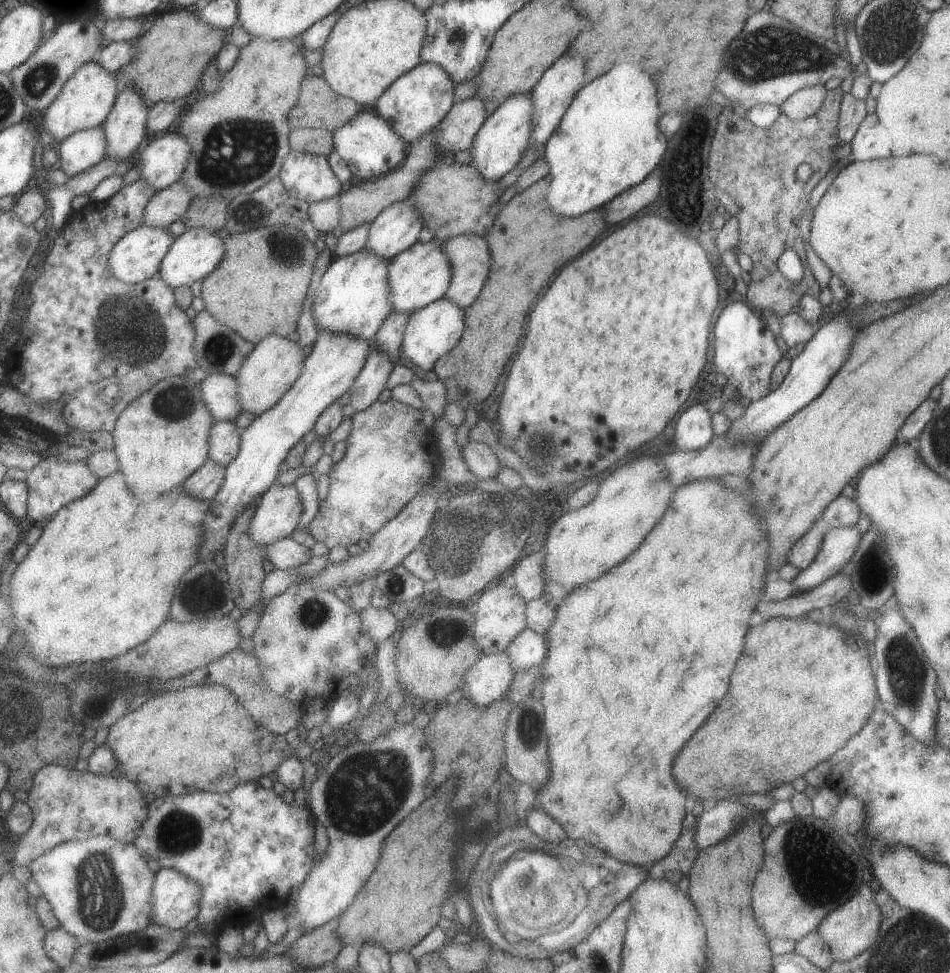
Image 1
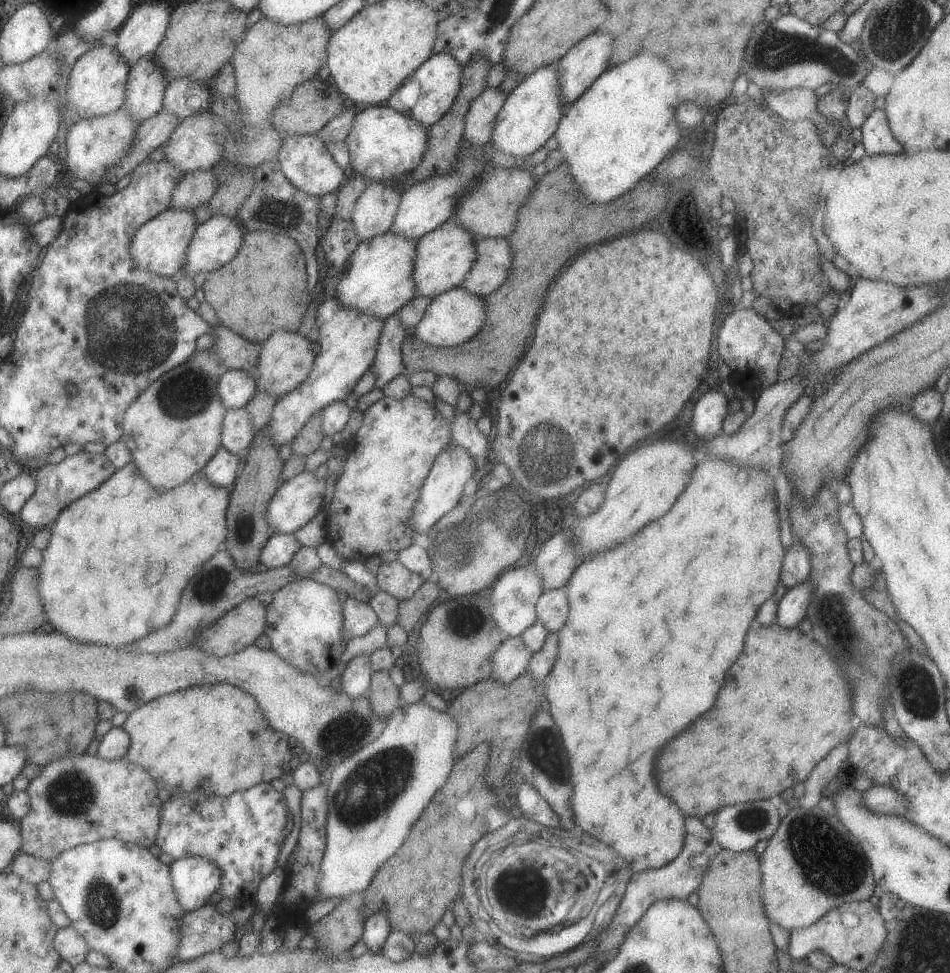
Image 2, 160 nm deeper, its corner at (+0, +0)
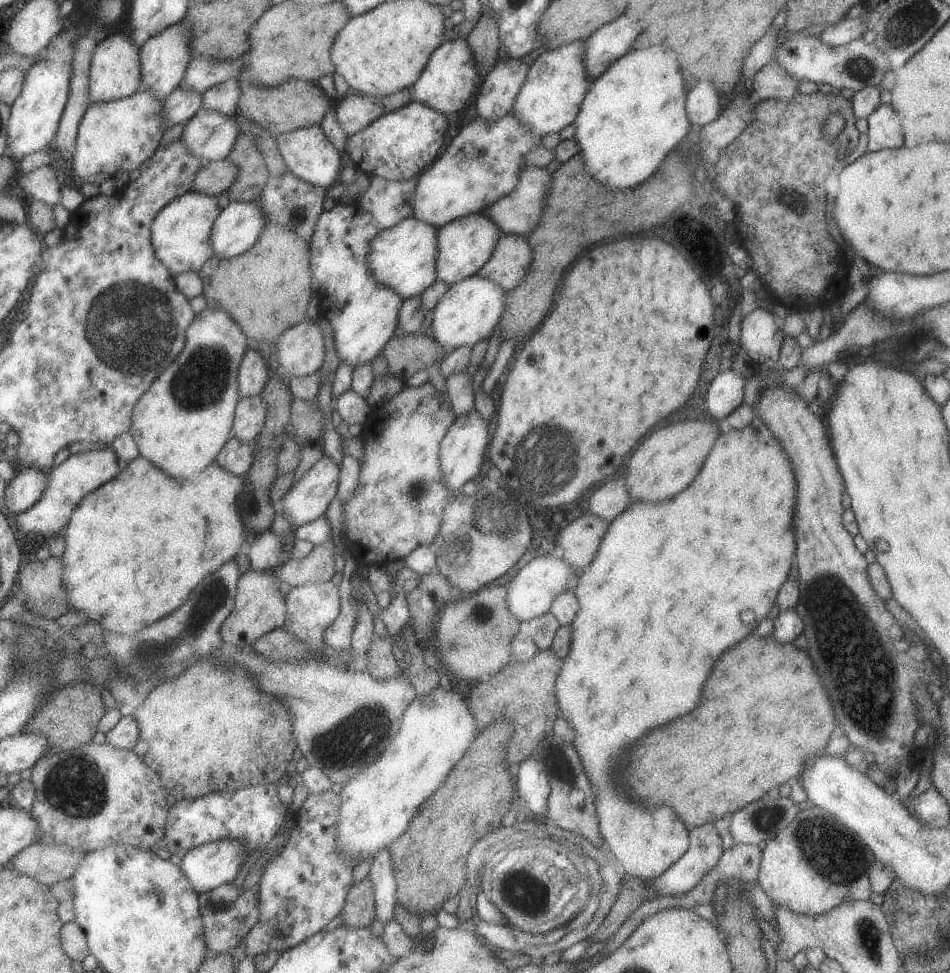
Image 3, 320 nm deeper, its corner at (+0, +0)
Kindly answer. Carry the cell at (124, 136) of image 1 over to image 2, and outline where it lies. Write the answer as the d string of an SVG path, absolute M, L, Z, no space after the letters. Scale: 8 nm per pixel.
M149 53L132 66L131 80L125 106L130 119L141 126L152 119L164 106L163 99L168 85L163 61Z

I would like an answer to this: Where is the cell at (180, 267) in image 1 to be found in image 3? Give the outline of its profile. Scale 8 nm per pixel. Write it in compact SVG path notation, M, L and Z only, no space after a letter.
M233 202L220 210L210 235L215 260L246 253L259 238L265 216L256 202Z

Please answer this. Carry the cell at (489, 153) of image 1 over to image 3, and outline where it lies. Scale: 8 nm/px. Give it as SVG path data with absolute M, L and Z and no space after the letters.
M574 41L558 48L545 49L533 60L510 111L527 134L542 139L545 134L559 132L573 123L579 104L592 83L585 74L583 51L584 42Z

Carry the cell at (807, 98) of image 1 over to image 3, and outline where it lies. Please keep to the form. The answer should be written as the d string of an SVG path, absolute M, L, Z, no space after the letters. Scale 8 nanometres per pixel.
M772 59L752 76L752 93L760 101L787 102L798 93L797 82Z

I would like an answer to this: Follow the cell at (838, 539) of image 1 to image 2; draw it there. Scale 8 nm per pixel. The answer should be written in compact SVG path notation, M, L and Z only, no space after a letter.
M807 578L785 591L776 608L776 623L780 627L792 629L805 618L811 589L812 586Z

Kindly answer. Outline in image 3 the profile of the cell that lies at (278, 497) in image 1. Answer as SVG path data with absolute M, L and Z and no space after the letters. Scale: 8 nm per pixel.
M323 454L303 476L283 494L277 508L287 516L293 528L322 516L336 495L340 466Z

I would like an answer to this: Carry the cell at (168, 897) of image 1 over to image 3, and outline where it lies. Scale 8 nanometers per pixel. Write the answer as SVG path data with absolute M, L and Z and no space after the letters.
M235 840L209 842L182 852L178 867L190 880L194 892L205 894L233 881L248 854L243 844Z

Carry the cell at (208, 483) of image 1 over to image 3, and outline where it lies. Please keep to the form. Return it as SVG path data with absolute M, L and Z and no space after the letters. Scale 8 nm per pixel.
M232 437L227 440L223 449L219 450L215 462L223 470L227 470L227 473L233 474L233 476L245 477L252 464L252 450L252 444L243 444L243 442L239 442L239 440Z

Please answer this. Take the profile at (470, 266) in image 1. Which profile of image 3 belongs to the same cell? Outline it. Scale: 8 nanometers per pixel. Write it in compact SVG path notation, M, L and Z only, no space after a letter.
M500 234L491 250L491 256L481 268L479 275L495 282L503 291L514 290L523 281L527 266L531 265L531 248L527 237L517 234Z

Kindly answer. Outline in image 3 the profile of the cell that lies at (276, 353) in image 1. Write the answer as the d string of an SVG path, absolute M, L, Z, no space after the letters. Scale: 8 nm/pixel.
M302 320L287 328L274 342L278 369L289 380L307 377L321 367L324 357L324 335L311 320Z

